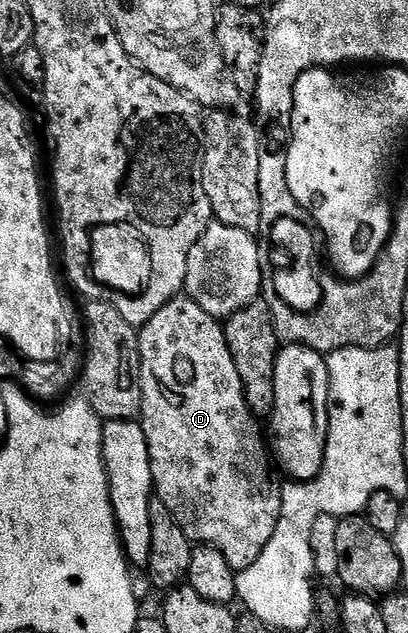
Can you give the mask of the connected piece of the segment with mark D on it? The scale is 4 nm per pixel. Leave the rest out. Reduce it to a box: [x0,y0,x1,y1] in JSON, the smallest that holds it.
[140,294,282,573]

